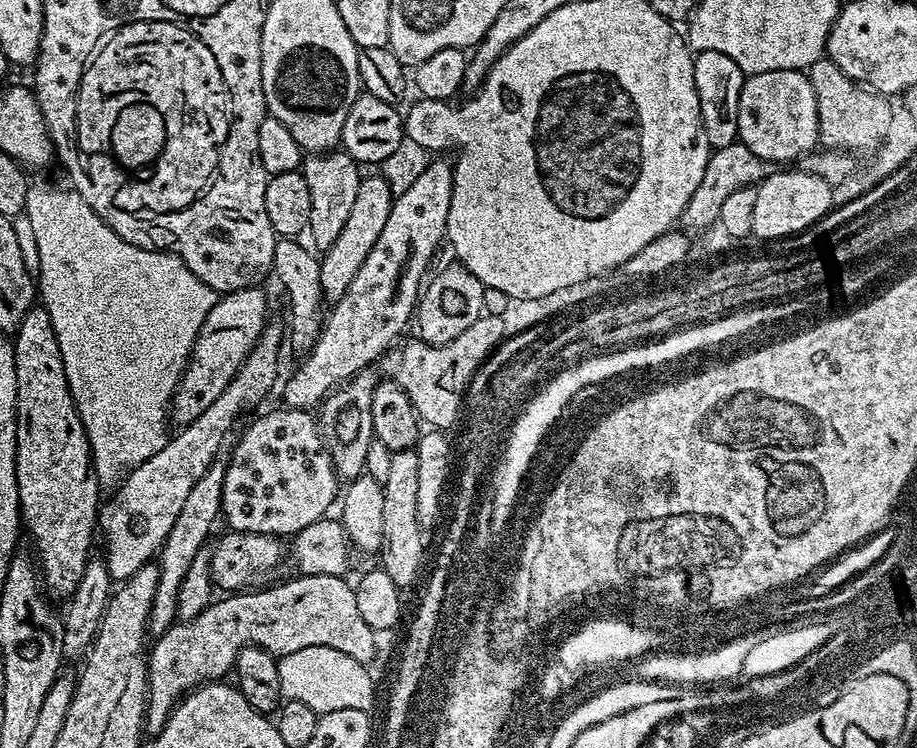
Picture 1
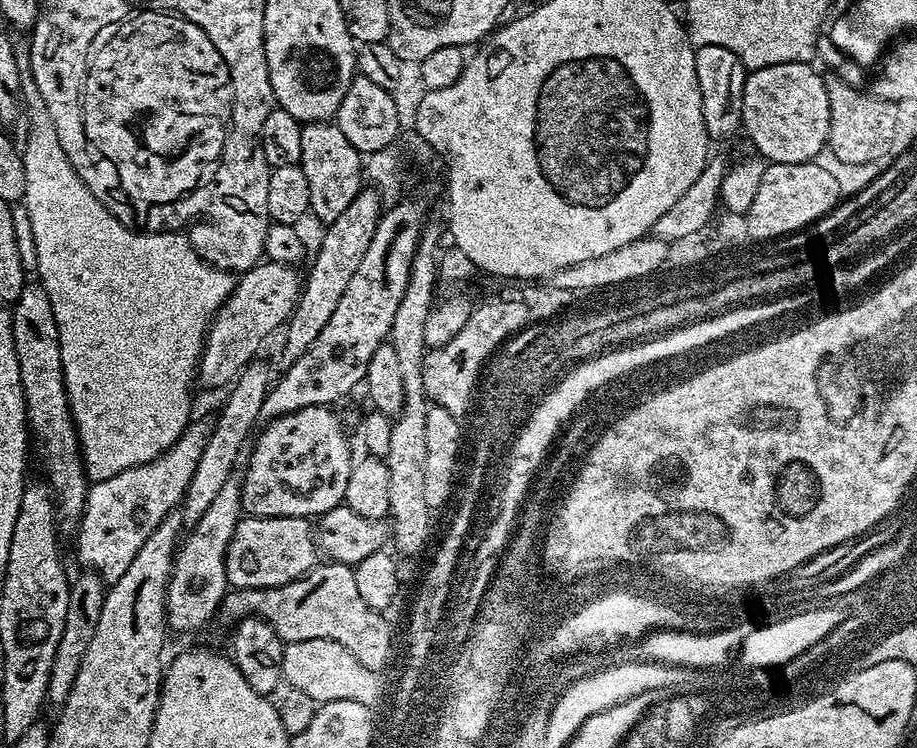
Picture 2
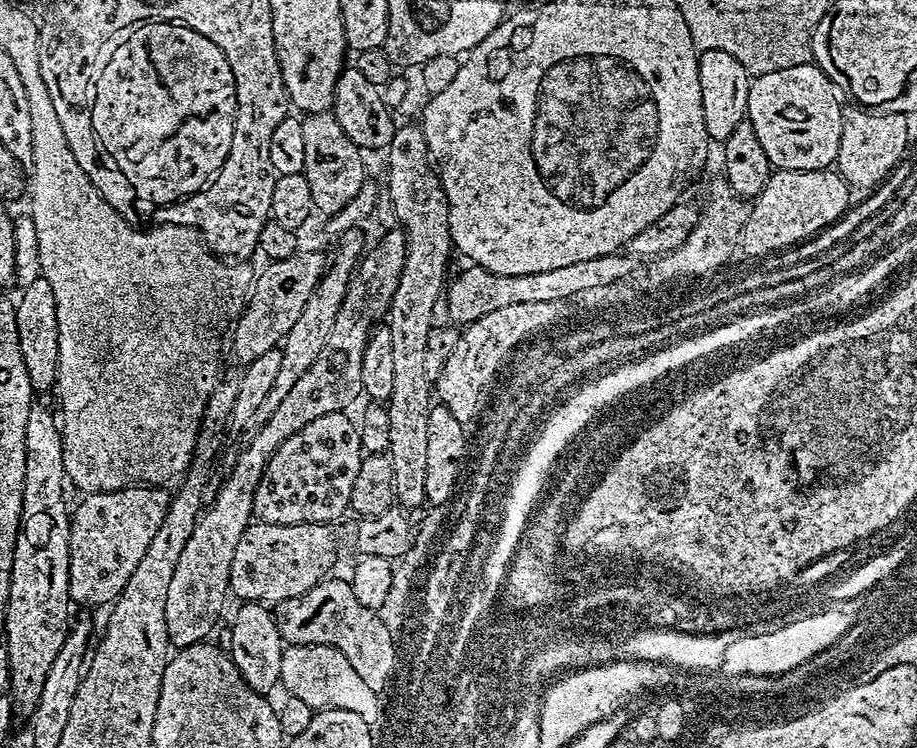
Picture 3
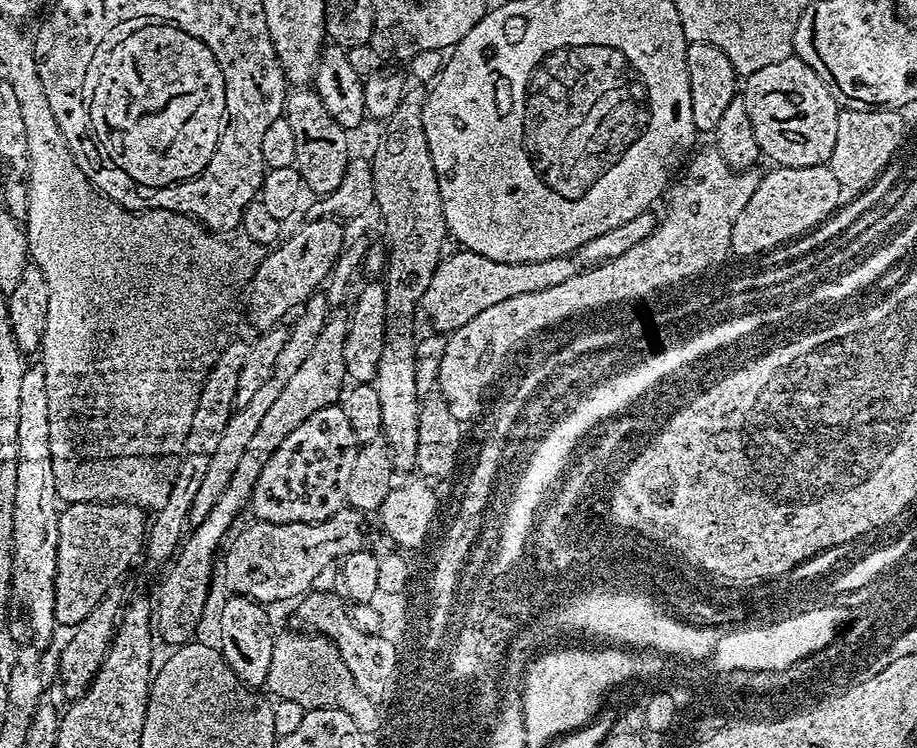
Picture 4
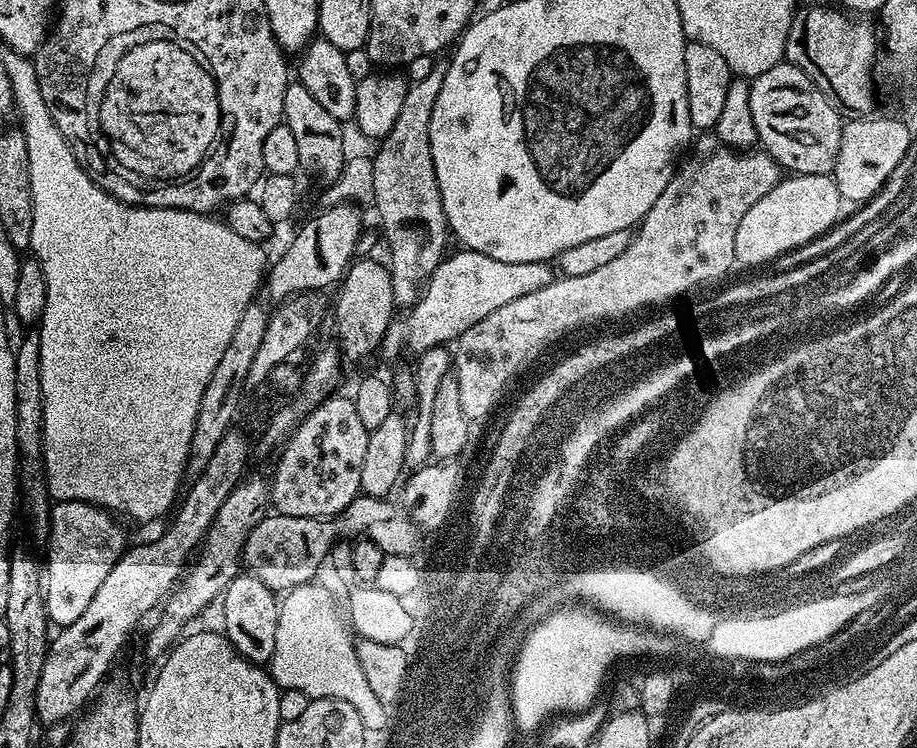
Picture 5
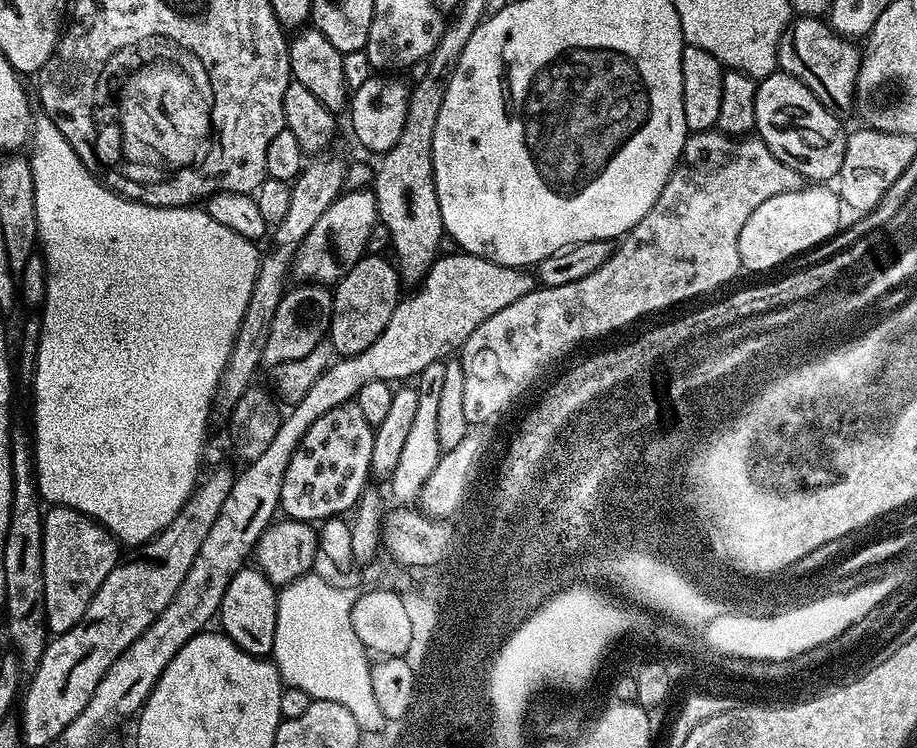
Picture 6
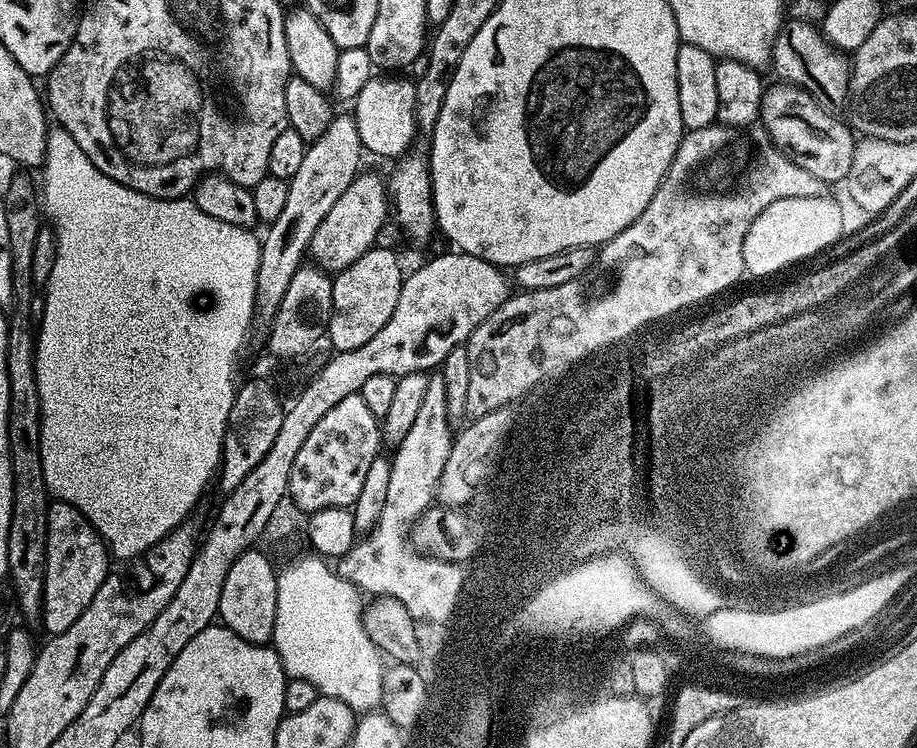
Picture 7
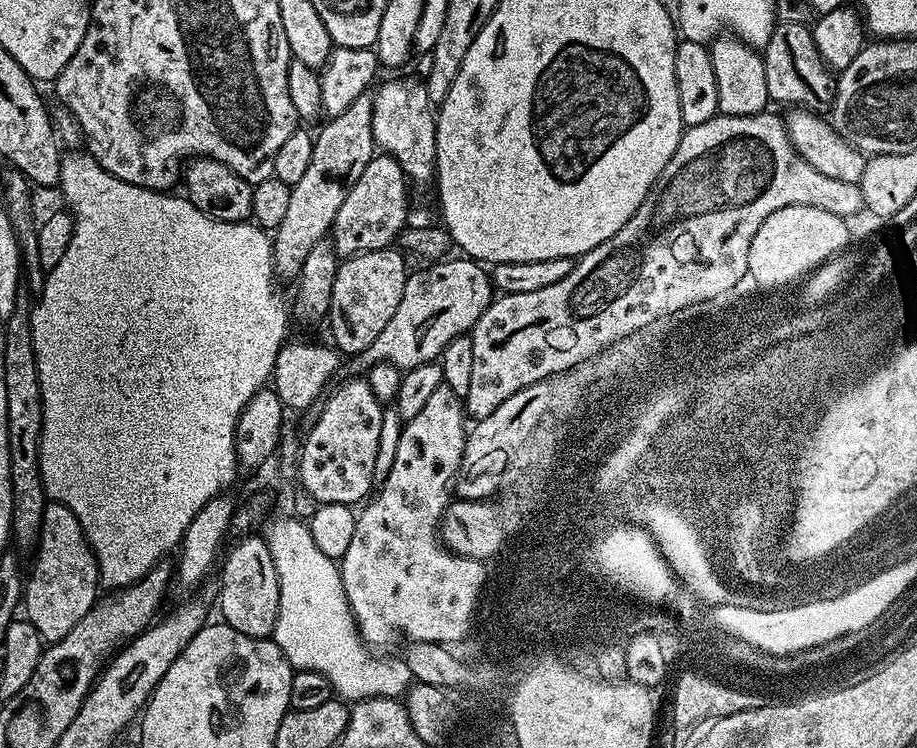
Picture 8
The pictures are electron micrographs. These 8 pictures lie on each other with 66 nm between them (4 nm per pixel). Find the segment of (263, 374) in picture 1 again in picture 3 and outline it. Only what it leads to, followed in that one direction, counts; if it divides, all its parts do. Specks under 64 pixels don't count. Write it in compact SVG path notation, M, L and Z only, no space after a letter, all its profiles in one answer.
M129 486L113 492L90 492L70 512L68 599L80 604L111 605L126 586L134 566L142 562L162 518L170 492L164 486Z

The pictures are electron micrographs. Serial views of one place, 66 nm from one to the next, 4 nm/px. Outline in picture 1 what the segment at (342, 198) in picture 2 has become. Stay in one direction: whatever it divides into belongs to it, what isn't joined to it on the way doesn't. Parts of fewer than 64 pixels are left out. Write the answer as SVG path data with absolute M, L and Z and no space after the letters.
M333 150L309 155L303 161L302 171L306 178L306 186L310 186L310 218L307 231L312 232L312 240L318 249L325 250L333 246L338 234L342 234L346 218L350 218L350 210L353 209L362 179L362 168L347 152Z

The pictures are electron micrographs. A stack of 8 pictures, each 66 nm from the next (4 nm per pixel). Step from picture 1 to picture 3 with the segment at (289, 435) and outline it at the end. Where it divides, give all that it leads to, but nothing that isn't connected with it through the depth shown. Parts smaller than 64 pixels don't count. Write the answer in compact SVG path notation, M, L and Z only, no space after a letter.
M344 412L322 414L322 418L314 418L302 430L290 434L282 442L275 453L268 459L264 467L258 488L254 490L252 515L262 523L270 524L302 524L316 523L331 525L350 508L350 490L354 490L354 478L358 478L358 466L362 459L360 447L360 429Z

